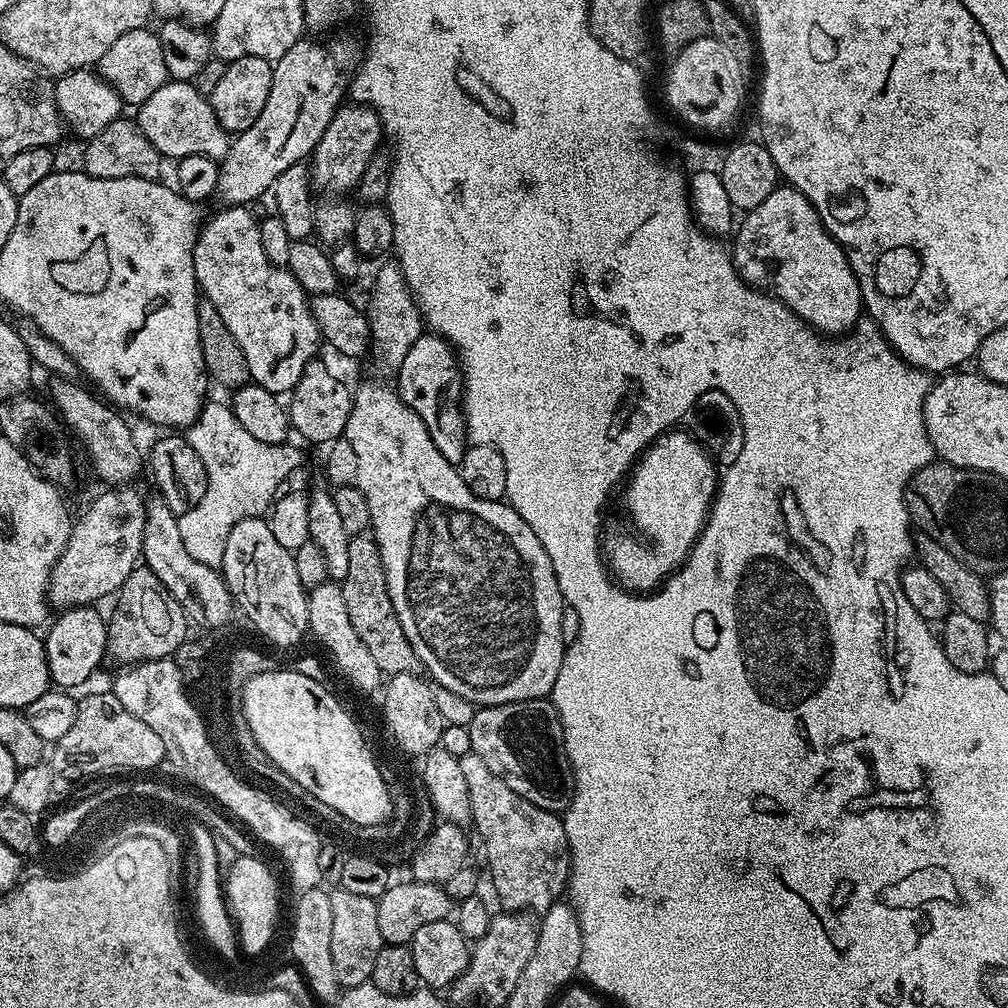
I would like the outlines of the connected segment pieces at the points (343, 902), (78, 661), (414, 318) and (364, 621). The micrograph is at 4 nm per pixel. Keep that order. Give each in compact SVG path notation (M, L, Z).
M336 886L328 892L330 911L334 914L330 934L330 954L334 957L334 974L341 989L353 988L371 981L374 961L385 946L382 930L378 930L376 900L366 894L350 894L350 890Z
M92 606L83 608L65 608L59 613L56 621L51 621L52 629L48 636L43 637L44 649L46 650L46 662L48 663L49 681L60 690L76 690L79 684L84 684L100 668L100 663L105 663L108 651L108 625L105 617L96 613L97 609Z
M392 260L384 263L388 264L382 265L376 272L366 315L371 326L375 351L377 348L382 353L383 364L394 370L400 366L414 342L423 335L424 320L399 265Z
M371 535L351 537L349 561L346 578L340 584L340 589L342 598L346 598L346 610L358 638L362 638L362 643L370 649L370 655L374 657L374 662L378 662L385 677L398 674L421 675L424 667L418 654L414 654L414 646L410 646L406 634L402 634L402 622L398 622L398 614L394 614L394 602L390 602L390 594L386 590L386 570L382 554Z

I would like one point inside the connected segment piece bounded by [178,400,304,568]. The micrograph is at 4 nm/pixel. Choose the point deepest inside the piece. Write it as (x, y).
(242, 472)

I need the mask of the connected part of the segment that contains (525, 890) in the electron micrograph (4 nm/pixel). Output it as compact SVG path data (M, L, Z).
M471 754L462 756L460 765L462 775L466 777L472 811L470 824L476 827L484 843L484 856L492 875L492 888L500 899L499 907L513 914L525 910L542 914L558 903L568 886L570 861L563 819L557 813L542 810L534 806L534 802L514 794L514 790L510 790L510 786L506 786L506 782L502 782L482 758Z

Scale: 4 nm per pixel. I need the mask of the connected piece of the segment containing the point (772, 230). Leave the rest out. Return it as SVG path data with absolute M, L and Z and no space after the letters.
M777 186L743 219L734 232L736 245L730 248L736 273L753 288L782 301L825 337L840 338L853 331L862 319L858 278L844 248L826 230L806 194L791 186Z

